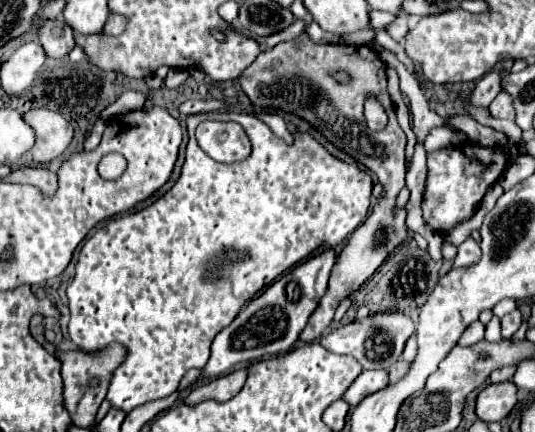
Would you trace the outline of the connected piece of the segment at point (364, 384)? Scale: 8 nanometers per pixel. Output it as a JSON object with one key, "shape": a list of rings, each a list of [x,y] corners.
{"shape":[[[363,371],[355,383],[351,383],[351,387],[343,393],[343,399],[355,407],[363,397],[381,391],[383,387],[387,387],[389,383],[389,375],[387,371]]]}

